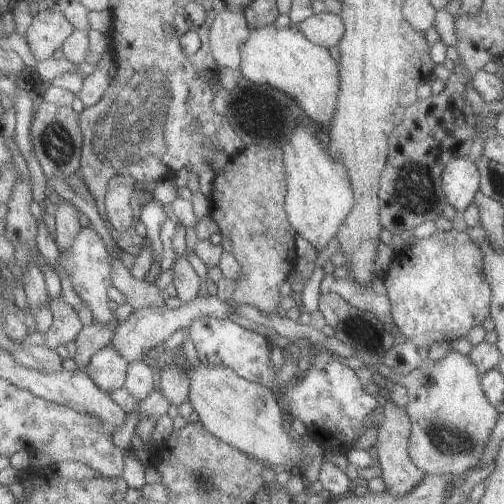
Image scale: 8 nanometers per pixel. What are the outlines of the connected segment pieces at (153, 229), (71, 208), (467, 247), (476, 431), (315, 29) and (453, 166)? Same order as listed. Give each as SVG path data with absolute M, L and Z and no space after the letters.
M152 200L148 205L143 206L141 221L146 225L146 238L147 240L150 240L150 244L152 244L152 250L154 250L154 262L158 262L160 264L160 275L162 274L161 263L164 256L164 242L162 242L162 226L164 226L164 223L167 220L169 220L169 217L168 214L166 214L166 210L164 210L164 204L161 204L156 200Z
M63 200L63 202L57 205L55 218L55 241L60 250L68 250L76 242L76 238L83 230L82 222L80 222L80 210L72 202Z
M450 230L450 231L436 231L433 235L426 239L415 240L414 243L398 254L397 258L388 272L388 277L385 280L388 288L388 296L392 302L392 312L395 320L395 324L402 334L412 344L416 344L418 347L432 346L433 344L440 342L448 342L455 344L456 340L462 337L466 337L472 328L481 326L485 319L491 317L491 286L487 281L486 274L483 272L483 260L484 252L467 231Z
M454 348L441 360L431 361L428 357L422 362L422 366L418 370L414 370L408 375L400 374L392 366L383 365L382 363L370 368L377 370L388 381L402 384L402 386L408 388L410 403L406 410L408 410L413 425L410 453L412 461L420 469L432 475L464 475L473 467L478 467L483 452L494 433L495 425L499 421L499 414L496 412L495 406L488 401L487 394L483 392L482 378L469 355L464 356Z
M321 13L313 15L309 20L296 26L298 30L314 44L327 48L339 46L346 36L344 18L340 14Z
M470 157L452 160L443 175L444 189L449 203L462 214L472 207L479 193L480 174Z

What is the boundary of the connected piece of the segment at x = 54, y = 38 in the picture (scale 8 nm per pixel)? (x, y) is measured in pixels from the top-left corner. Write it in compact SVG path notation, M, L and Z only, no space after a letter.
M57 7L35 16L26 39L35 59L42 62L53 58L75 31L75 25L68 20L62 9Z

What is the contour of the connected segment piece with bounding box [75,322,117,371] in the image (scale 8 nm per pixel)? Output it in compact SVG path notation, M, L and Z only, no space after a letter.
M98 322L86 325L77 340L78 350L75 357L77 370L88 370L90 362L112 343L116 332L117 330L114 330L112 326L98 324Z

